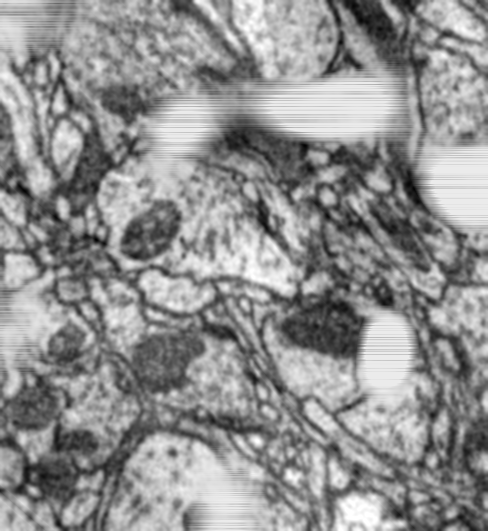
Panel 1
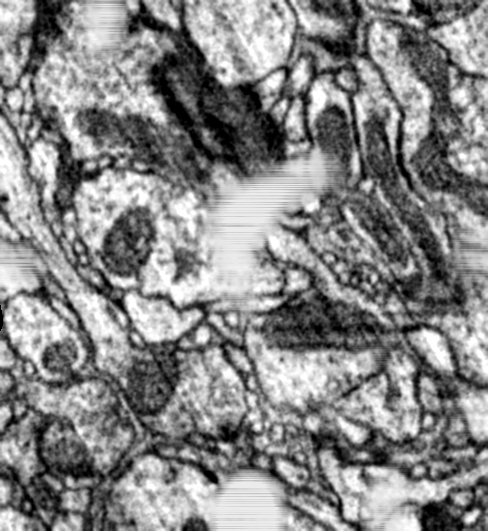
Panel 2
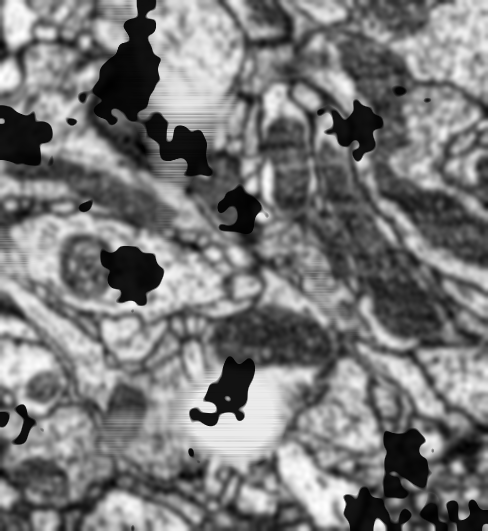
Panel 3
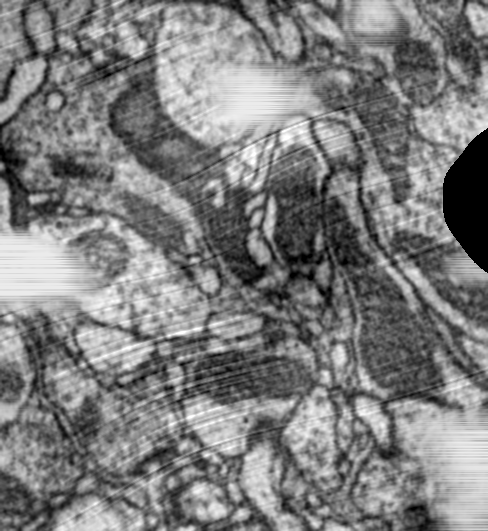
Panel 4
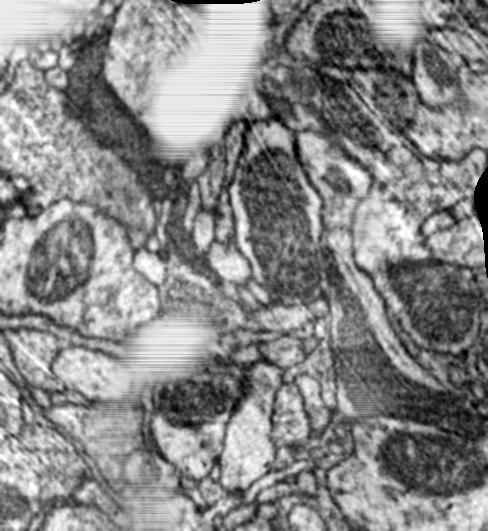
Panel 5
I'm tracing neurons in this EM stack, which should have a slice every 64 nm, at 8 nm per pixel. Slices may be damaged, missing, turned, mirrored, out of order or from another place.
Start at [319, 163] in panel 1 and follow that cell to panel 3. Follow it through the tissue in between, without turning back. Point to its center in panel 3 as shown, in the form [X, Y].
[251, 186]

